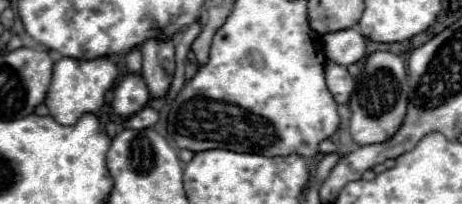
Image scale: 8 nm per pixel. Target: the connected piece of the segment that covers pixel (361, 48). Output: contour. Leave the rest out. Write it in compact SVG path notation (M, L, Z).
M355 29L327 33L323 35L323 43L327 59L343 67L357 63L365 55L365 37Z

